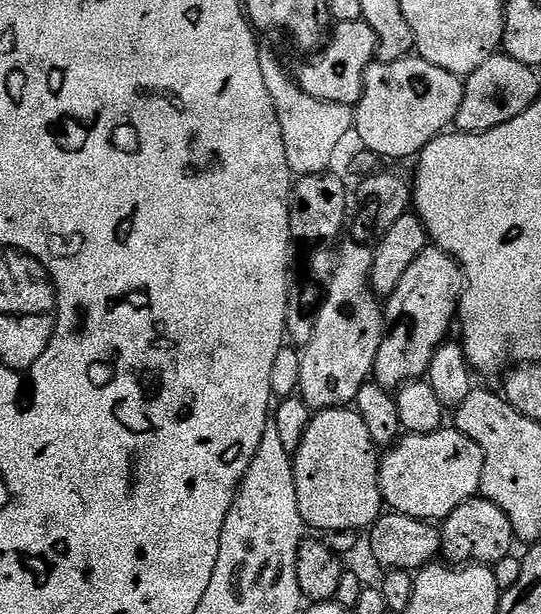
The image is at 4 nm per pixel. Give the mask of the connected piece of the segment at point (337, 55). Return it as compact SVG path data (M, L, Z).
M363 20L335 23L331 27L330 37L316 57L320 58L306 63L297 74L294 74L295 81L319 102L355 107L364 91L364 74L376 58L374 28L370 28L370 24Z

